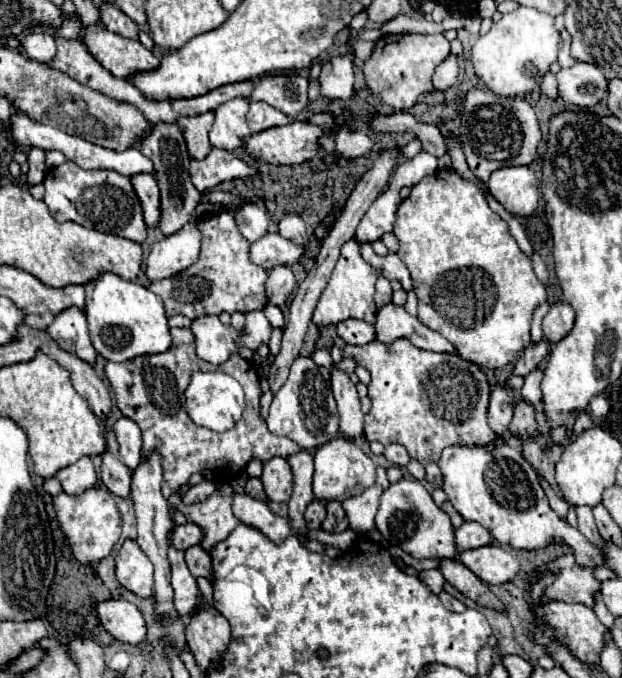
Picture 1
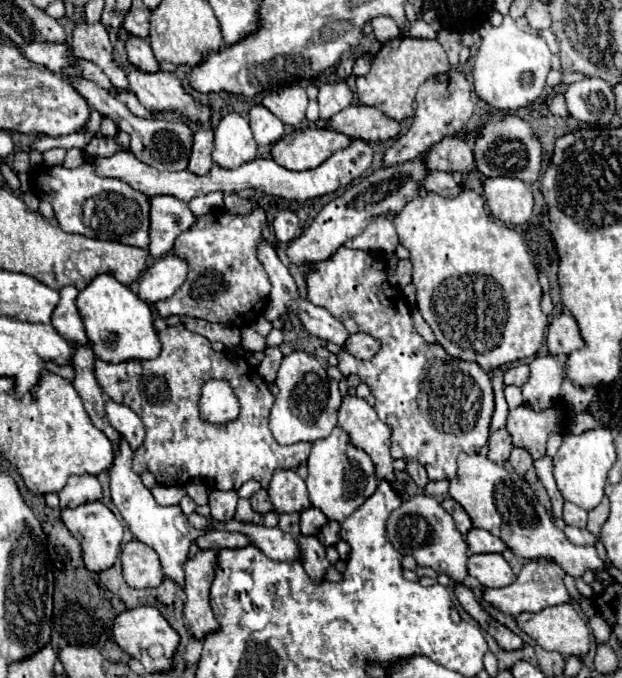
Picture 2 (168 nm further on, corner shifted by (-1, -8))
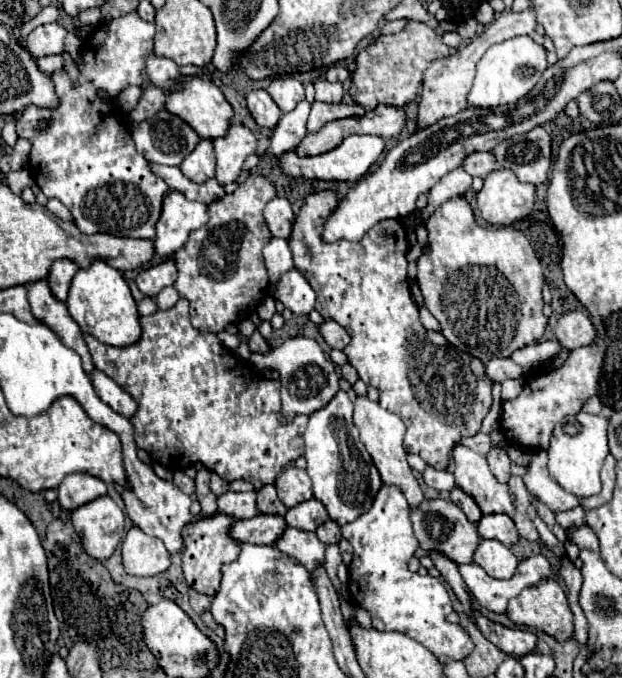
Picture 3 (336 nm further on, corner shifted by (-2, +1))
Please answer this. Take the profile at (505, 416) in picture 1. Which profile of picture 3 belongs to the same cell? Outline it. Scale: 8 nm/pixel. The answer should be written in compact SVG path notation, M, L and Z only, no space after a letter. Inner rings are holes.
M493 444L489 454L487 454L487 462L489 468L493 470L493 474L501 480L507 482L509 480L509 470L511 470L511 460L507 456L507 450L501 444Z

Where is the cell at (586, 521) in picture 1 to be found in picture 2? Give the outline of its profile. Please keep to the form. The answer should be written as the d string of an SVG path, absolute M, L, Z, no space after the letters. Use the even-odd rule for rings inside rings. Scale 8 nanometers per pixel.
M564 503L564 523L566 525L574 525L574 527L586 527L586 511L584 509L580 509L578 505L574 505L574 503Z

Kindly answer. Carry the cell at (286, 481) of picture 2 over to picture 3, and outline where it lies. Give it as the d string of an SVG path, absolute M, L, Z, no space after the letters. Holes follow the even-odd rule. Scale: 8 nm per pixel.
M289 464L283 468L283 472L275 480L275 488L277 488L277 496L281 498L281 502L287 508L293 508L293 506L313 498L311 480L309 480L307 472L297 468L295 464Z

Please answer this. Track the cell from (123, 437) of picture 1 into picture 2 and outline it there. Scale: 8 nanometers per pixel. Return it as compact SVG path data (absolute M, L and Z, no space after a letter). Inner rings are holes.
M112 399L106 401L106 415L112 427L130 443L132 449L138 449L144 441L144 425L142 419L130 409Z

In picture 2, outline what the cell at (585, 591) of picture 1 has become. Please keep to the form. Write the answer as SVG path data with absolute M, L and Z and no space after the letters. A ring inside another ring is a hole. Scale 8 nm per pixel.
M538 559L538 561L528 561L522 571L518 573L516 581L508 587L502 589L484 589L482 599L490 605L494 605L496 609L500 609L504 615L510 617L518 617L520 613L528 611L528 613L536 613L544 607L550 605L560 605L560 603L570 603L568 591L564 587L564 571L558 563L550 561L550 559Z

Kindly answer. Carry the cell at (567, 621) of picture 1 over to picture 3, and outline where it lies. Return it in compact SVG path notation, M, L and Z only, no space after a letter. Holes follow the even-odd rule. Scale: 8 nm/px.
M555 580L541 582L541 586L523 590L517 598L511 598L511 600L509 600L509 608L507 608L505 614L507 614L515 624L541 630L541 632L553 636L557 642L567 642L567 640L573 636L573 612L571 612L571 608L569 608L565 590L563 590Z

